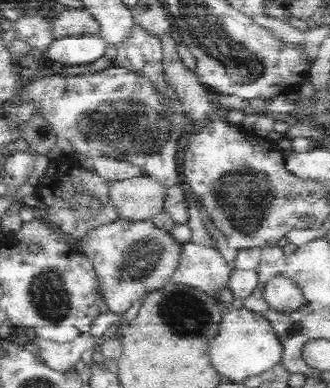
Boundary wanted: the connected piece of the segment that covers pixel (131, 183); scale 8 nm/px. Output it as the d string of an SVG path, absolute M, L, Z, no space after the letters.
M142 175L111 183L109 197L120 220L145 221L162 212L166 192L161 182Z

